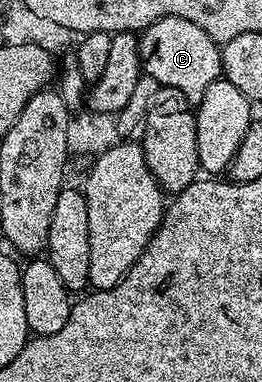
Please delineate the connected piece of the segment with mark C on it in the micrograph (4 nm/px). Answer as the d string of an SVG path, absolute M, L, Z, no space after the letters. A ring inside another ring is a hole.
M163 17L158 19L149 29L139 34L140 63L145 74L148 73L157 82L157 86L176 89L189 102L199 102L200 94L210 87L210 83L221 80L220 67L221 46L198 27L198 23L190 23L190 19Z

